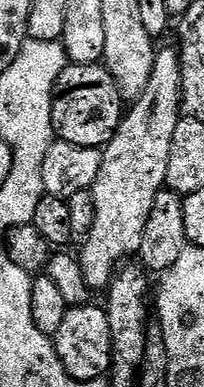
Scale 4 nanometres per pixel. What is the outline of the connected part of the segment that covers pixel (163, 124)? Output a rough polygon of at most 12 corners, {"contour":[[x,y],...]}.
{"contour":[[179,50],[103,148],[86,285],[108,289],[139,252],[182,118]]}

